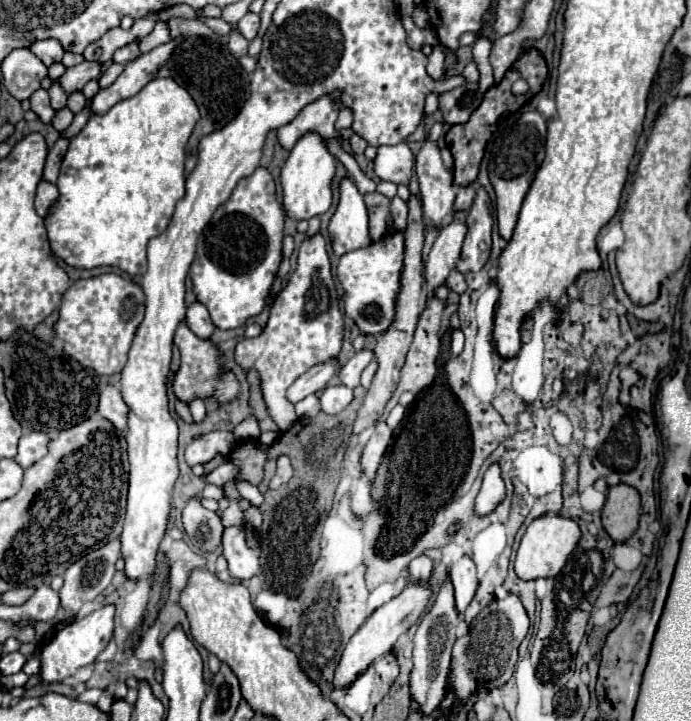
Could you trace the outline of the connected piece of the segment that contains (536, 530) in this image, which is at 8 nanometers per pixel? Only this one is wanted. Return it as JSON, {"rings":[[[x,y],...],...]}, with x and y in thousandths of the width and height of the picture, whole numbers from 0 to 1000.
{"rings":[[[783,714],[777,717],[760,736],[754,756],[748,761],[748,775],[745,775],[745,795],[748,800],[766,806],[766,803],[780,803],[780,800],[803,800],[826,764],[835,759],[841,748],[841,734],[829,720],[812,717],[812,714]]]}

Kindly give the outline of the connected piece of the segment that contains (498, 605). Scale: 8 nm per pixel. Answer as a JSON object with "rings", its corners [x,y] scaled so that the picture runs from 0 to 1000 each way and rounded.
{"rings":[[[734,825],[731,831],[716,831],[708,836],[679,867],[679,881],[658,889],[656,914],[653,914],[653,953],[658,956],[664,969],[676,969],[682,956],[682,936],[690,950],[725,953],[742,936],[748,920],[748,897],[754,895],[757,883],[766,875],[766,856],[763,847],[748,825]]]}

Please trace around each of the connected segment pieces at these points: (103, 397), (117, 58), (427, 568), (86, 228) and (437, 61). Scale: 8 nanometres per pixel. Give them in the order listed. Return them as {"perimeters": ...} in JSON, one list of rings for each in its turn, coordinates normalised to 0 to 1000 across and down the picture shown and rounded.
{"perimeters":[[[[155,534],[149,537],[146,548],[143,548],[143,564],[140,564],[143,576],[158,581],[164,587],[169,601],[181,601],[184,598],[184,562],[175,551],[175,542],[166,534]]],[[[190,60],[190,62],[181,62],[181,65],[169,68],[166,76],[164,76],[164,85],[166,85],[166,87],[187,87],[187,85],[198,82],[201,76],[204,76],[204,74],[201,74],[198,60]]],[[[606,770],[592,781],[592,803],[618,803],[624,798],[627,778],[618,770]]],[[[227,107],[198,132],[166,143],[155,157],[132,160],[117,184],[100,198],[82,248],[85,276],[65,304],[65,315],[82,356],[106,370],[135,373],[161,368],[184,376],[192,384],[204,384],[213,376],[213,337],[242,318],[256,279],[262,279],[268,270],[268,201],[285,168],[285,143],[274,126],[247,107]]],[[[630,62],[624,76],[621,76],[621,87],[618,87],[618,101],[630,110],[630,112],[638,112],[641,110],[641,90],[644,90],[644,71]]]]}

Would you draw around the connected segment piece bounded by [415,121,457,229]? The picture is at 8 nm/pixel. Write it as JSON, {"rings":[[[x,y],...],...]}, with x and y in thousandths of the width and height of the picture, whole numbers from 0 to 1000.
{"rings":[[[632,168],[624,182],[621,193],[603,212],[603,245],[612,279],[612,301],[621,318],[632,318],[641,312],[644,301],[656,293],[661,259],[656,257],[656,243],[650,234],[641,232],[632,193],[641,182],[641,171]]]}

